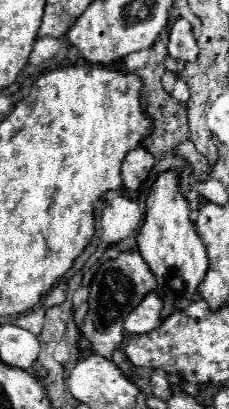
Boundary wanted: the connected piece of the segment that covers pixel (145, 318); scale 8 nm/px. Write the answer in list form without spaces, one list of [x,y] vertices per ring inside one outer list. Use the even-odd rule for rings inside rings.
[[[149,292],[143,302],[125,318],[125,330],[129,334],[145,334],[161,324],[163,302],[155,292]]]

